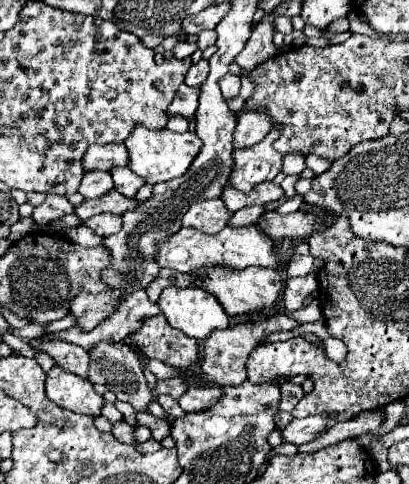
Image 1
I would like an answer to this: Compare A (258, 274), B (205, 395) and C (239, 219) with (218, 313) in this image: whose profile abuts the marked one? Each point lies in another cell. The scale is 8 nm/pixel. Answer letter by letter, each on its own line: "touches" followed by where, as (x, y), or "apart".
A: touches (214, 296)
B: apart
C: apart

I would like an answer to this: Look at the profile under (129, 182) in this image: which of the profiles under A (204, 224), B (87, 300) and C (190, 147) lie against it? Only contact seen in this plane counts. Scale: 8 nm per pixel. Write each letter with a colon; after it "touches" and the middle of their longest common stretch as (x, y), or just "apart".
A: apart
B: apart
C: touches (135, 173)

